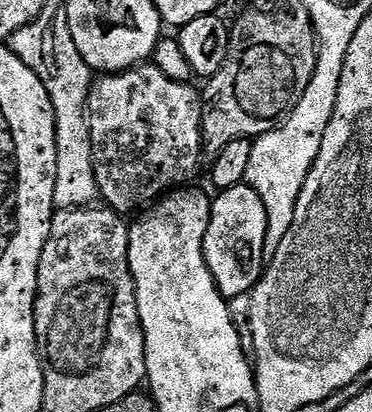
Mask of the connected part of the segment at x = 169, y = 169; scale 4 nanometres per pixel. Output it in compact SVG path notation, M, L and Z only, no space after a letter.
M144 63L135 66L134 69L124 69L121 73L109 73L99 75L92 80L91 94L87 97L87 126L91 129L91 146L93 147L93 167L95 178L99 188L99 197L104 201L106 208L114 209L120 215L138 214L155 204L164 195L184 187L190 186L191 181L199 173L199 164L205 158L205 142L203 139L203 106L204 98L194 89L194 84L175 82L173 79L162 73L154 63Z

